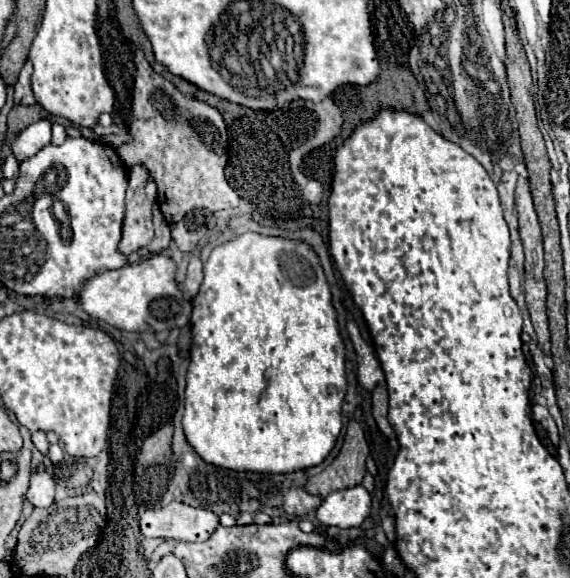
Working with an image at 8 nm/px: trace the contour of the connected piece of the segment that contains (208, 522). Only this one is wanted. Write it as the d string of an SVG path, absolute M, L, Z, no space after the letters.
M181 502L145 510L139 518L143 536L173 538L183 542L205 542L219 526L219 516L205 508L191 508Z

